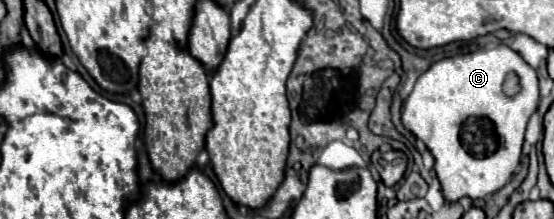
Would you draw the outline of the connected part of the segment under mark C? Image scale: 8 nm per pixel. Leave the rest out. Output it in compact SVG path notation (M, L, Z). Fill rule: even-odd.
M500 44L492 50L478 50L472 54L460 54L434 62L416 80L414 90L402 108L402 124L418 140L422 140L430 154L434 156L434 172L442 186L444 200L460 202L466 196L472 202L478 202L484 200L488 194L498 192L510 182L516 166L520 164L526 124L530 116L536 112L536 108L538 108L538 76L534 68L530 68L518 52ZM508 74L516 74L520 82L520 92L512 98L508 98L508 94L504 92L504 82Z

